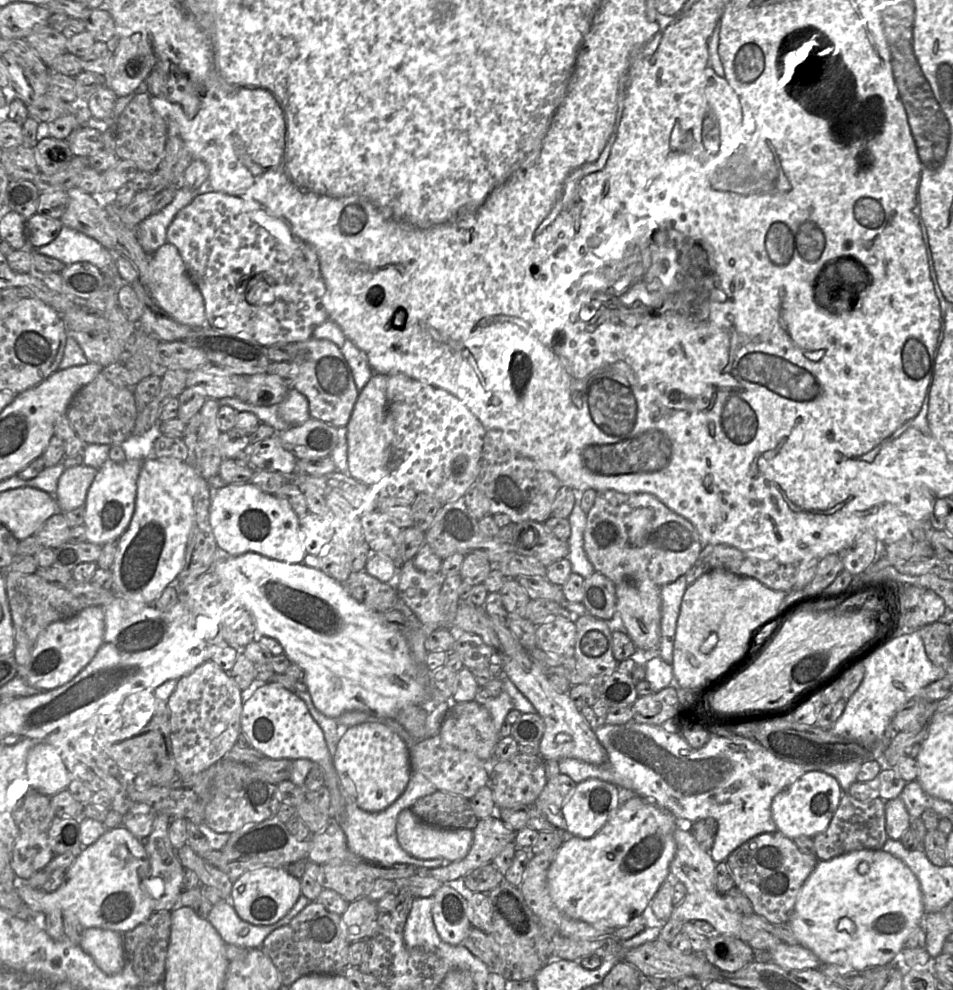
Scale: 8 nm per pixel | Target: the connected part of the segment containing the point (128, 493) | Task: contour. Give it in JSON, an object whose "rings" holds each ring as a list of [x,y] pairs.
{"rings":[[[126,458],[123,463],[108,459],[99,469],[91,484],[85,507],[84,527],[87,542],[105,545],[119,540],[129,528],[135,512],[138,477],[144,460]]]}

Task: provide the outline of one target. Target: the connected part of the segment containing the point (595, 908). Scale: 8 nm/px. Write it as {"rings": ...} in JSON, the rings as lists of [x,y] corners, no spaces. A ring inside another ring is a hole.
{"rings":[[[639,795],[621,804],[607,824],[592,838],[568,835],[548,870],[548,888],[555,905],[566,915],[594,925],[624,927],[643,913],[670,874],[670,864],[676,854],[674,831],[677,820]]]}

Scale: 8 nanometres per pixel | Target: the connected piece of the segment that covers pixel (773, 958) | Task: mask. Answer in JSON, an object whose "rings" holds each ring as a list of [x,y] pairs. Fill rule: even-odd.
{"rings":[[[780,943],[771,951],[755,951],[755,961],[773,962],[791,970],[819,969],[823,964],[818,956],[803,945]]]}

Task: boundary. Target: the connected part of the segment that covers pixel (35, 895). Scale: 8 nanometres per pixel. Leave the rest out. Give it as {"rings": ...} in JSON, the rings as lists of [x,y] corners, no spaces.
{"rings":[[[124,826],[106,828],[96,841],[82,846],[73,863],[65,871],[65,877],[58,889],[45,892],[17,880],[17,894],[36,913],[61,910],[64,915],[74,915],[84,928],[98,927],[126,933],[147,920],[154,912],[154,900],[143,887],[143,879],[150,874],[150,862],[141,839],[135,837]]]}

